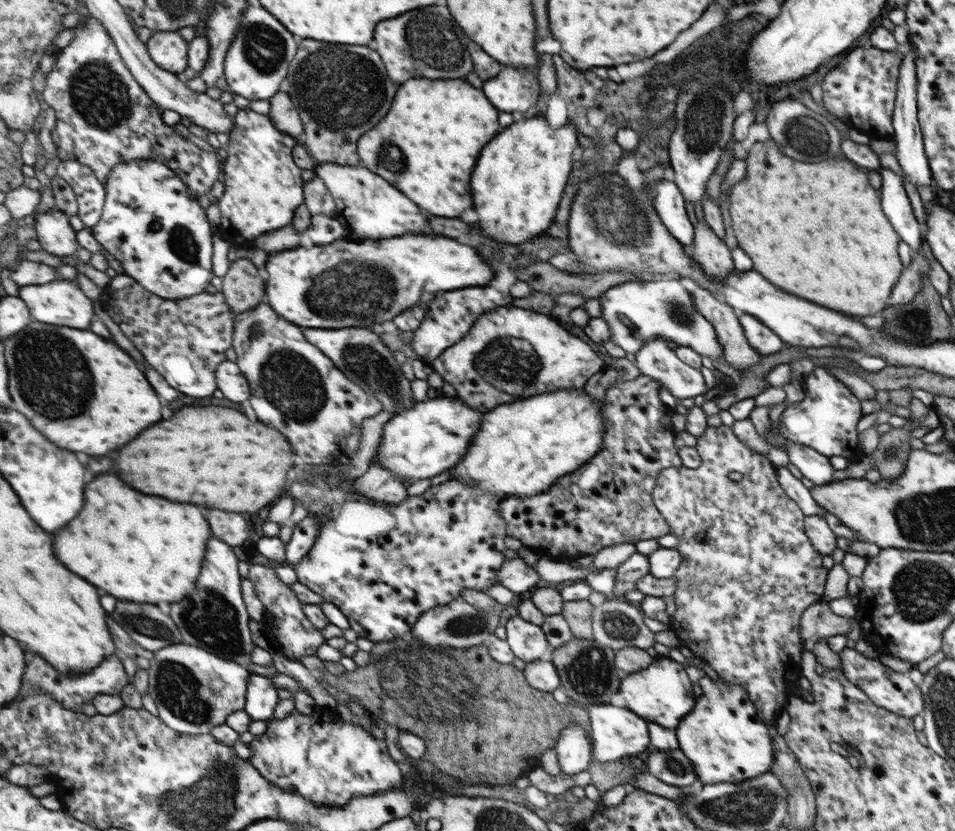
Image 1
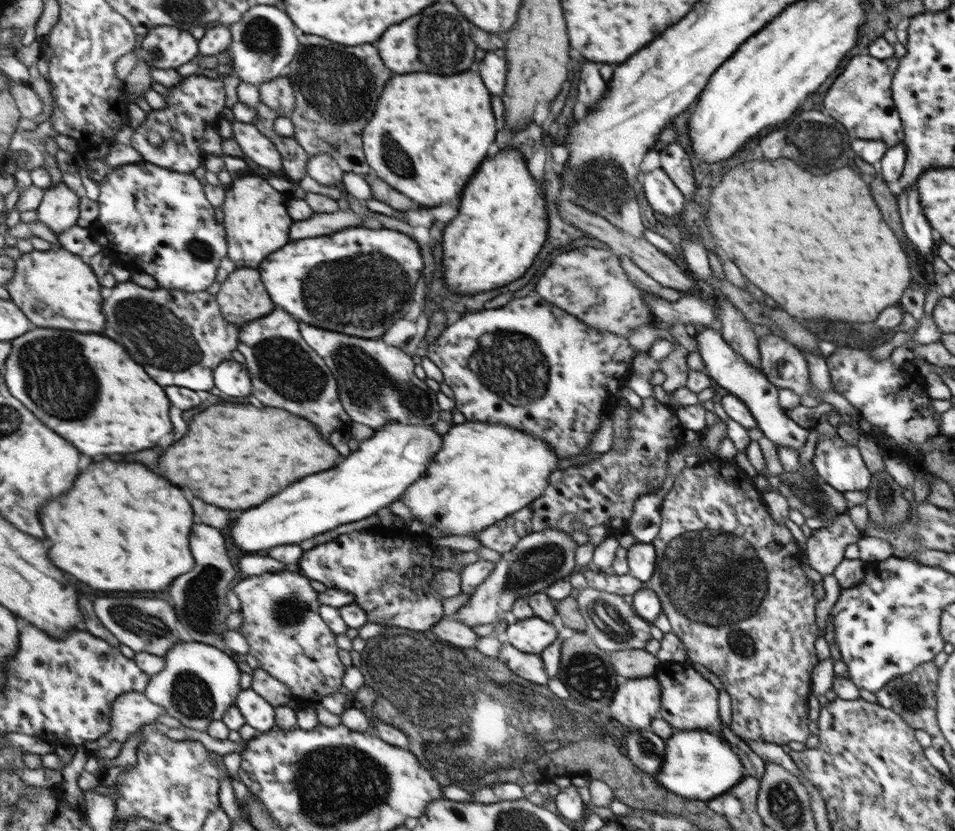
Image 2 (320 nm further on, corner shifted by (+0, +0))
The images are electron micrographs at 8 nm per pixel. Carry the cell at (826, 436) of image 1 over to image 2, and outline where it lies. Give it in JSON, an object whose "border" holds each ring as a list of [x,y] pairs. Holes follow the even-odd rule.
{"border":[[[818,436],[812,466],[827,486],[847,492],[866,490],[871,485],[871,474],[862,461],[858,448],[845,446],[840,438]]]}

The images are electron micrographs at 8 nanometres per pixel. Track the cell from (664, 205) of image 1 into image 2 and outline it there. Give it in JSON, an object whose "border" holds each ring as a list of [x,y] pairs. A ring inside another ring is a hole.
{"border":[[[660,168],[647,172],[643,176],[641,186],[641,192],[643,192],[649,208],[656,213],[671,217],[679,214],[683,208],[683,196],[679,194],[678,188],[674,186],[674,182],[671,182],[666,172]]]}

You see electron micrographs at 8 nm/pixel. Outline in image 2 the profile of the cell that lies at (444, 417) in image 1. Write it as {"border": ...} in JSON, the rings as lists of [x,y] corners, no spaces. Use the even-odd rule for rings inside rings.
{"border":[[[384,424],[379,430],[375,430],[373,436],[359,442],[355,452],[351,452],[343,464],[339,464],[335,470],[327,470],[323,474],[315,474],[311,478],[303,478],[295,482],[295,486],[289,486],[283,490],[283,494],[277,494],[271,498],[271,502],[265,502],[263,506],[245,510],[241,518],[237,518],[231,526],[231,538],[233,542],[243,548],[245,552],[265,552],[277,546],[295,545],[311,540],[319,534],[329,532],[333,528],[367,518],[375,514],[379,508],[388,506],[399,498],[406,488],[425,474],[426,466],[433,460],[433,456],[442,445],[442,437],[439,436],[433,426],[424,424]]]}

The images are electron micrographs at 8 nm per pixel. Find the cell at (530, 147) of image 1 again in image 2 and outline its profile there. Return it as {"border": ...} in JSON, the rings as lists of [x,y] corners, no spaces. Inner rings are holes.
{"border":[[[516,148],[499,152],[491,160],[483,162],[483,166],[479,166],[479,174],[475,174],[475,178],[471,178],[471,182],[467,184],[467,190],[463,190],[459,212],[441,234],[443,284],[449,292],[479,294],[485,290],[505,286],[517,280],[525,272],[525,268],[533,264],[537,252],[542,250],[541,246],[546,242],[547,232],[547,224],[543,220],[543,198],[539,194],[539,190],[543,188],[537,188],[537,180],[531,176],[529,170],[525,170],[525,161]]]}

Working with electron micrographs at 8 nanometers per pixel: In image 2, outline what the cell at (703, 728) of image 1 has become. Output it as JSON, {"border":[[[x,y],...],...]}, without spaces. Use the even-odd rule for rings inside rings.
{"border":[[[674,730],[665,740],[665,756],[653,779],[671,794],[689,800],[707,801],[732,789],[746,775],[737,755],[720,734],[706,730]]]}

